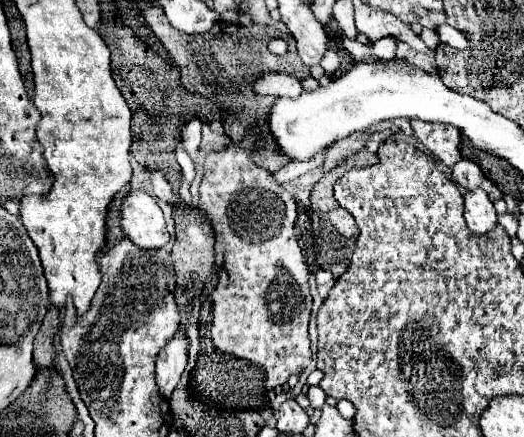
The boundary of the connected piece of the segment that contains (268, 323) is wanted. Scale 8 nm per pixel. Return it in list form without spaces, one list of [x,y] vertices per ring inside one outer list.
[[[249,135],[245,137],[239,145],[231,143],[227,145],[225,149],[221,151],[213,151],[205,157],[203,161],[203,181],[201,181],[201,187],[199,187],[199,209],[211,219],[211,227],[215,231],[215,269],[218,275],[217,289],[213,291],[211,299],[213,299],[213,323],[211,323],[211,339],[215,343],[215,347],[223,353],[229,353],[237,359],[243,359],[247,361],[247,365],[257,365],[265,371],[265,387],[267,389],[275,389],[277,385],[285,385],[287,379],[293,375],[293,373],[301,373],[309,363],[312,361],[311,341],[309,341],[309,333],[307,333],[307,323],[309,323],[309,313],[311,313],[311,293],[309,293],[309,285],[307,285],[307,277],[309,277],[309,271],[307,271],[307,265],[303,261],[303,253],[301,253],[301,247],[297,243],[297,235],[295,235],[295,219],[297,219],[297,205],[295,205],[295,199],[293,195],[283,189],[275,179],[263,179],[263,177],[271,177],[269,171],[257,167],[253,163],[253,153],[257,153],[257,137],[255,135]]]

